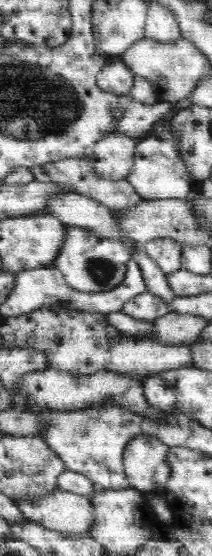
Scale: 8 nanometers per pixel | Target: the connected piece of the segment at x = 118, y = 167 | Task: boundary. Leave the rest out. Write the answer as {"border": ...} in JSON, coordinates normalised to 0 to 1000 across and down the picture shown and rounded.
{"border":[[[557,232],[476,248],[425,286],[453,313],[509,324],[594,322],[632,295],[646,254],[637,245],[566,239]]]}

